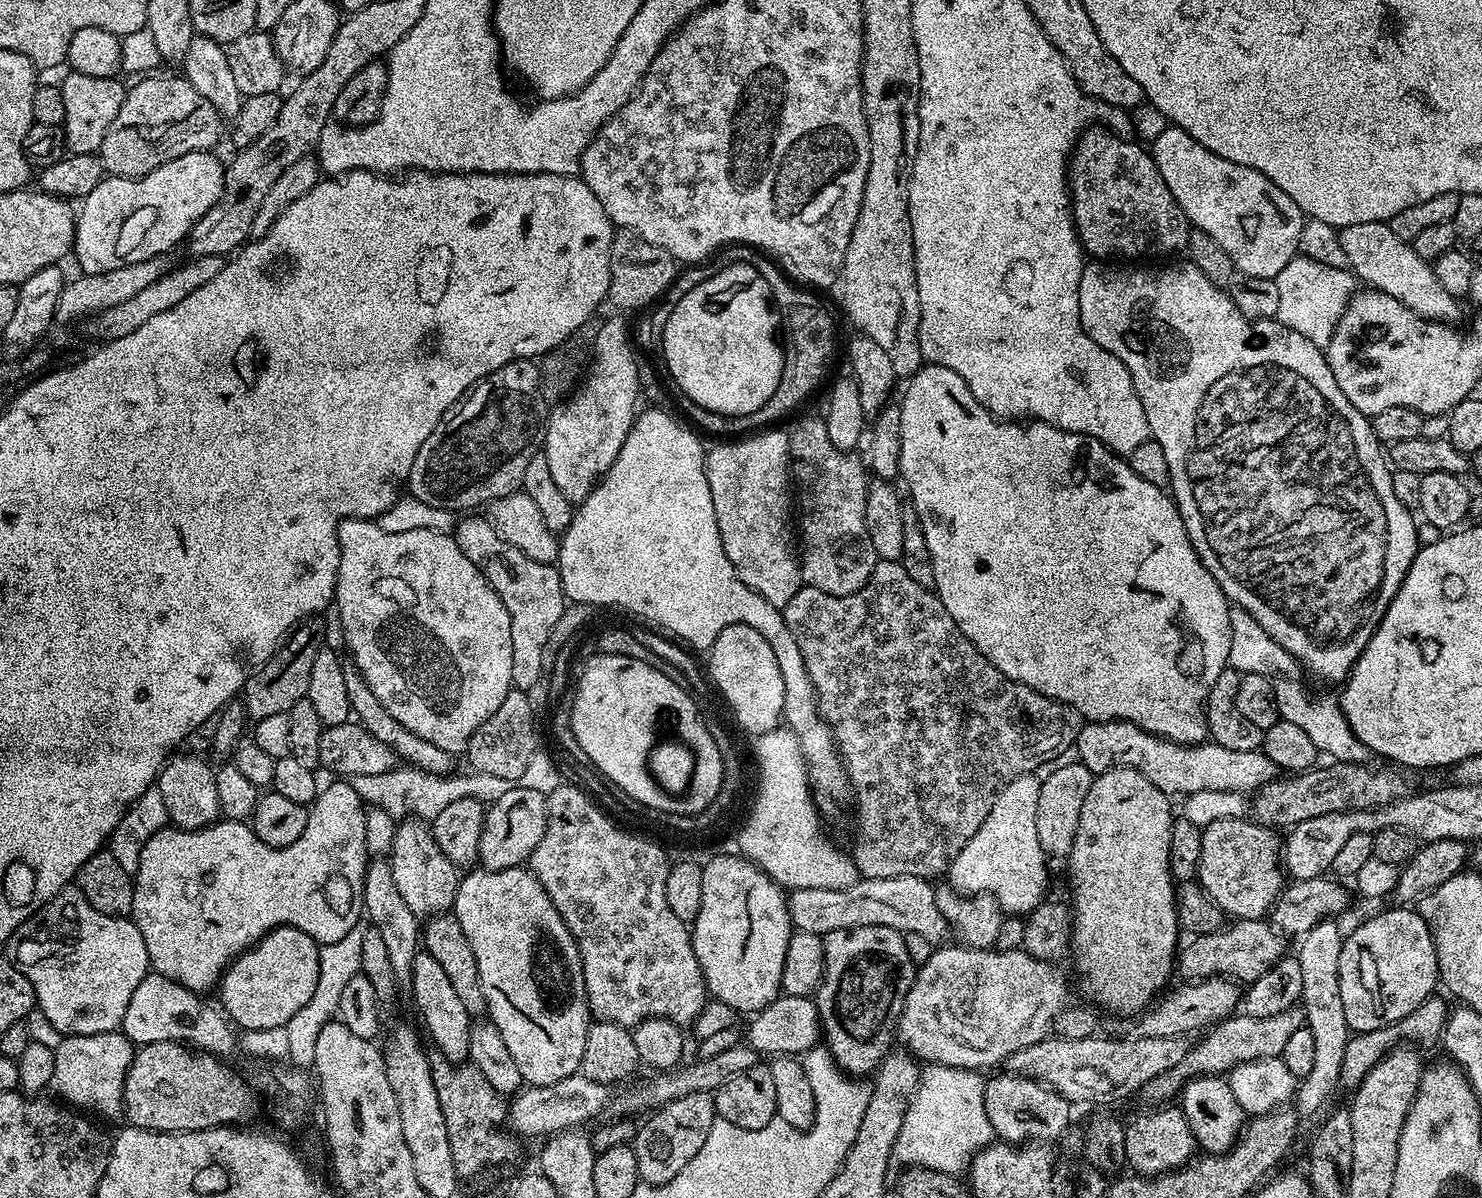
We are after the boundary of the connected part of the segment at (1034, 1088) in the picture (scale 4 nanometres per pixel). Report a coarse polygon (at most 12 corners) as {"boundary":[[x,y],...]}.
{"boundary":[[989,1075],[986,1118],[1001,1141],[1053,1142],[1069,1101],[1025,1076]]}

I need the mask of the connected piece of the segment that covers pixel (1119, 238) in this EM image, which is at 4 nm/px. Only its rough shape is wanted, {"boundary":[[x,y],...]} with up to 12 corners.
{"boundary":[[1104,126],[1068,166],[1092,258],[1168,256],[1190,225],[1151,151]]}

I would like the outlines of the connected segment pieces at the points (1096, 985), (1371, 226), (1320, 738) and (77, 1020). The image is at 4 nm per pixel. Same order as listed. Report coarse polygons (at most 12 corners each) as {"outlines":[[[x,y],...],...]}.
{"outlines":[[[1099,773],[1066,857],[1085,1001],[1137,1011],[1182,936],[1168,793]],[[1383,220],[1339,229],[1361,285],[1422,320],[1459,325],[1461,301]],[[1230,607],[1228,667],[1270,678],[1280,718],[1317,753],[1369,763],[1337,697],[1311,696],[1301,664]],[[78,886],[6,955],[64,1037],[117,1031],[150,971],[129,917]]]}

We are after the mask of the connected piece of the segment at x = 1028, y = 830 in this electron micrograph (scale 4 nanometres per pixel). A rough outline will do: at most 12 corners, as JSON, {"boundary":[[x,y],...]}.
{"boundary":[[1011,780],[947,883],[1019,917],[1042,903],[1040,781]]}

